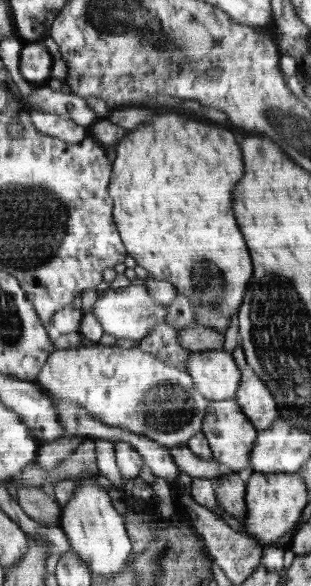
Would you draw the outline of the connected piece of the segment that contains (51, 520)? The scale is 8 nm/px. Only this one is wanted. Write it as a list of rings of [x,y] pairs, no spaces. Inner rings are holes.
[[[20,486],[17,488],[17,498],[19,506],[33,520],[46,525],[59,525],[62,508],[41,487]]]

